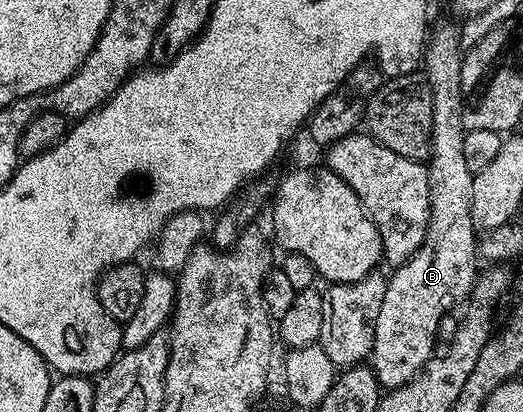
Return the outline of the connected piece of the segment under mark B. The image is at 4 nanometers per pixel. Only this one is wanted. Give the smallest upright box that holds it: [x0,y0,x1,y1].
[369,25,477,391]

